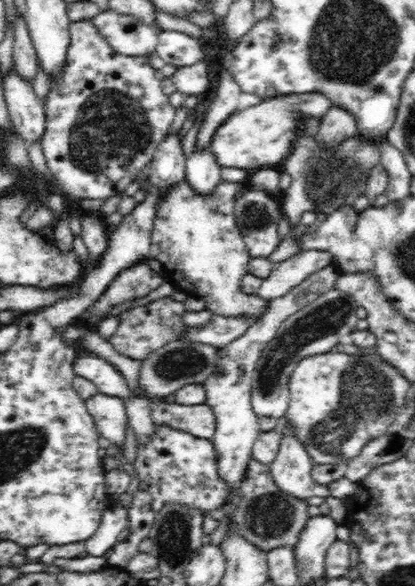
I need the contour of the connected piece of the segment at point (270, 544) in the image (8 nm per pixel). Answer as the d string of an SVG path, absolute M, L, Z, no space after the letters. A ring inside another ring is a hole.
M252 457L245 472L245 478L239 484L239 500L235 502L231 518L245 541L269 553L280 547L297 546L299 536L309 522L308 506L302 498L295 498L279 490L273 480L270 467Z

